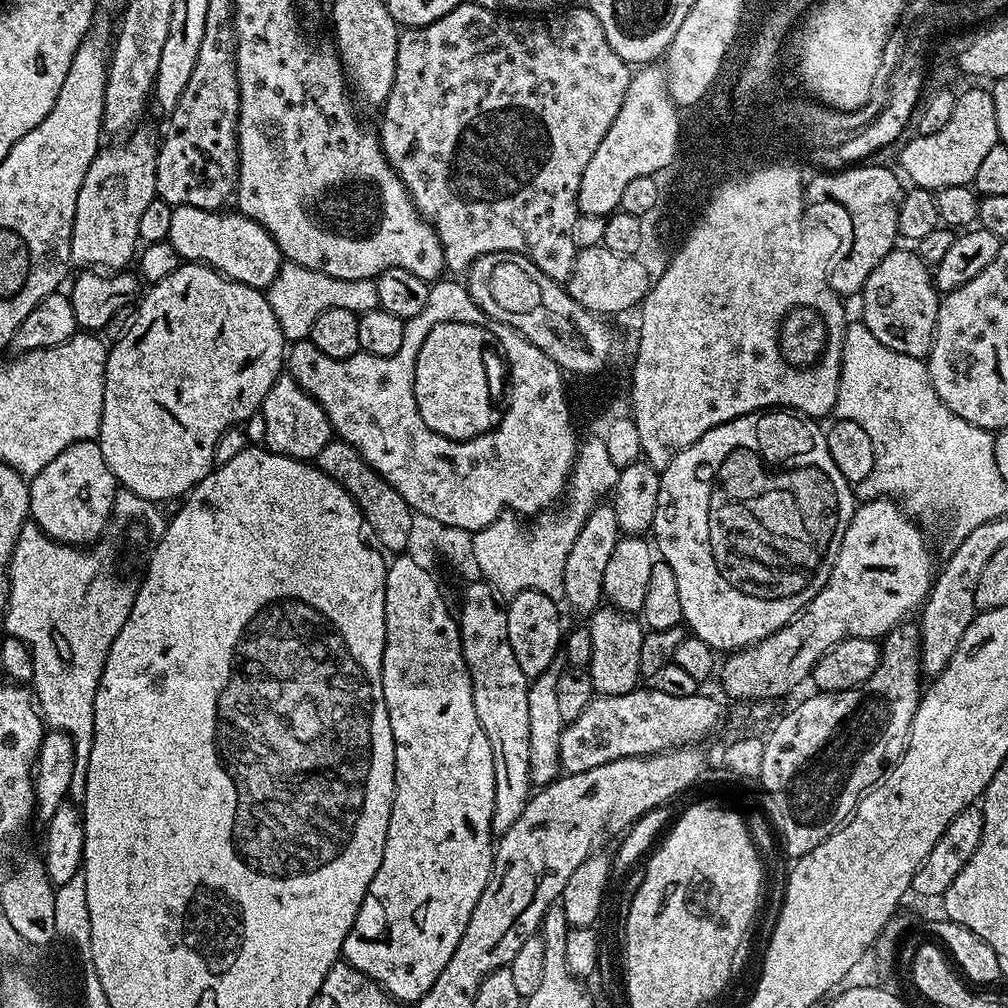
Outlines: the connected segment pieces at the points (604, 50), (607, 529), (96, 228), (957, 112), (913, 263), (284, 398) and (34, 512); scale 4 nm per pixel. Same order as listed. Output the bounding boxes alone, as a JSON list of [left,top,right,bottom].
[[378,2,633,281],[563,502,621,618],[70,128,158,270],[900,88,999,190],[862,246,942,357],[259,374,334,462],[28,440,118,546]]

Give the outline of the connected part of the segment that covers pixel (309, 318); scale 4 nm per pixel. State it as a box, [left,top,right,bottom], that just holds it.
[266,261,379,342]

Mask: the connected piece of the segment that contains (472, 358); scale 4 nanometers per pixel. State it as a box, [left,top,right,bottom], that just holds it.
[418,316,496,440]

